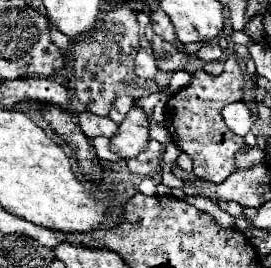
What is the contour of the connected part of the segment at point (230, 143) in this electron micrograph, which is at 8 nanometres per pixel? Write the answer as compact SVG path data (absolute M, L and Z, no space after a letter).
M235 58L225 60L225 72L219 76L209 76L205 72L195 72L191 83L172 95L166 103L165 126L173 142L191 156L193 174L199 180L223 182L231 172L237 170L234 157L237 152L247 147L244 138L235 135L223 122L221 108L231 104L231 70Z

